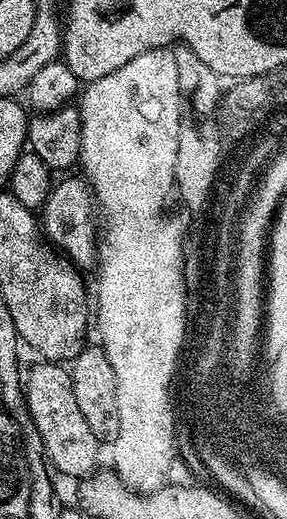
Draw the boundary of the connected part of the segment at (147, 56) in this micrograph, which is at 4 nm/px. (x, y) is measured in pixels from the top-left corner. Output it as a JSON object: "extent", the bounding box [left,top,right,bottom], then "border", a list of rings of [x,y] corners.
{"extent":[78,49,189,492],"border":[[[162,49],[134,56],[134,60],[122,64],[122,68],[87,83],[78,98],[78,166],[84,169],[83,177],[98,207],[99,221],[100,218],[104,221],[94,259],[94,326],[100,329],[98,342],[114,368],[118,384],[118,436],[112,458],[116,461],[116,473],[124,479],[128,489],[137,492],[148,492],[161,485],[178,454],[174,398],[172,402],[172,377],[175,374],[177,377],[178,368],[173,358],[183,336],[184,302],[189,296],[185,276],[180,270],[180,246],[177,245],[183,228],[179,222],[166,220],[164,212],[169,209],[177,189],[172,165],[182,158],[178,148],[181,91],[175,53]]]}

